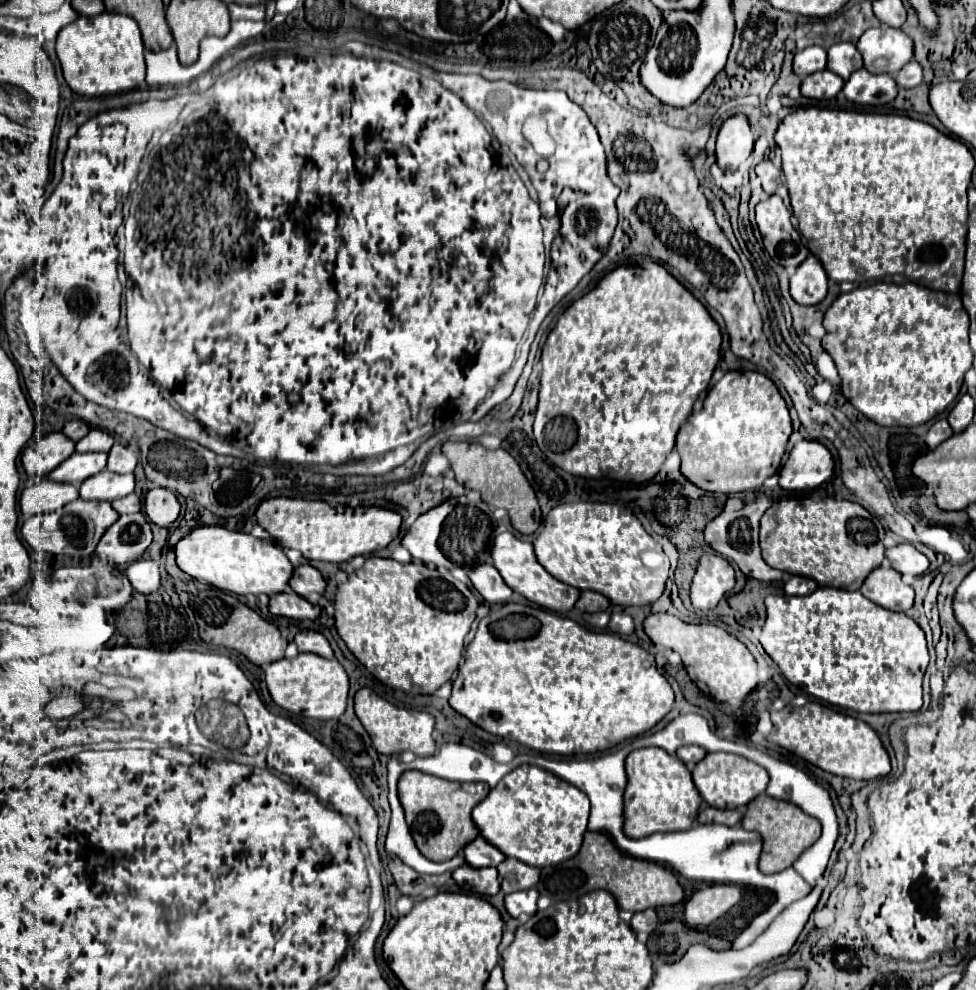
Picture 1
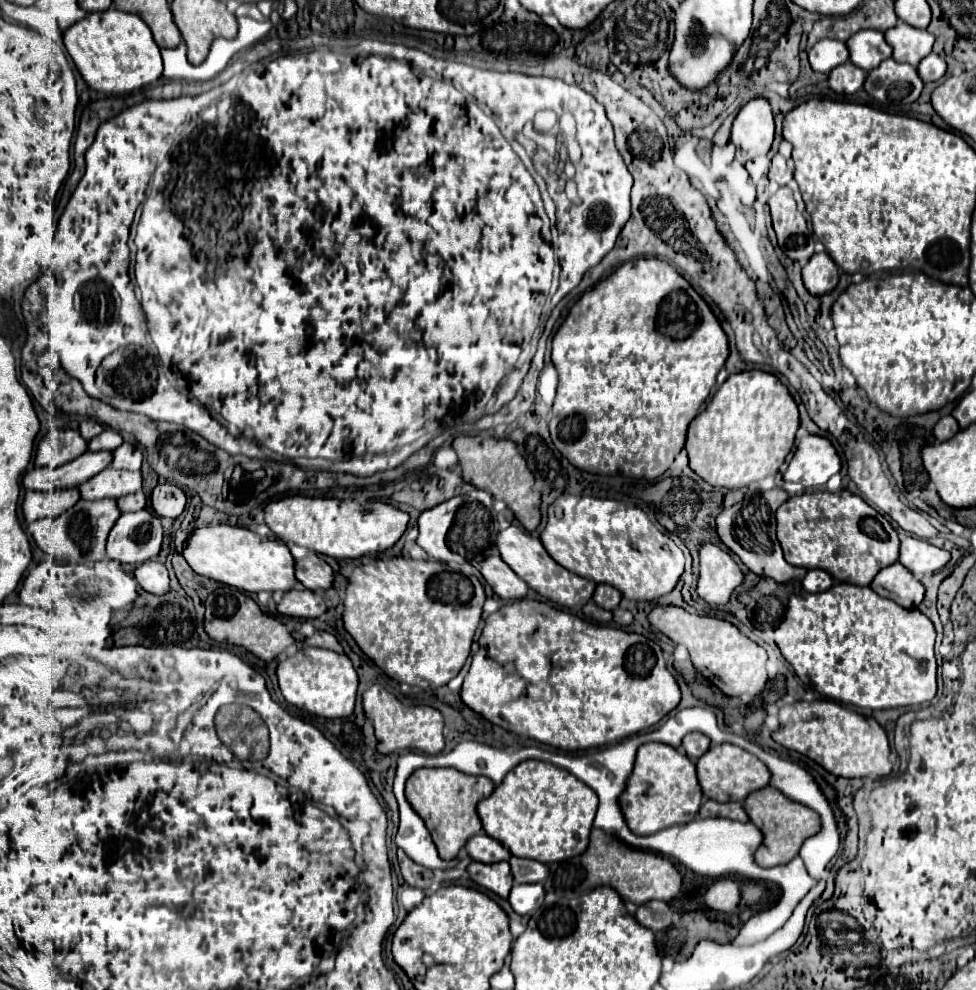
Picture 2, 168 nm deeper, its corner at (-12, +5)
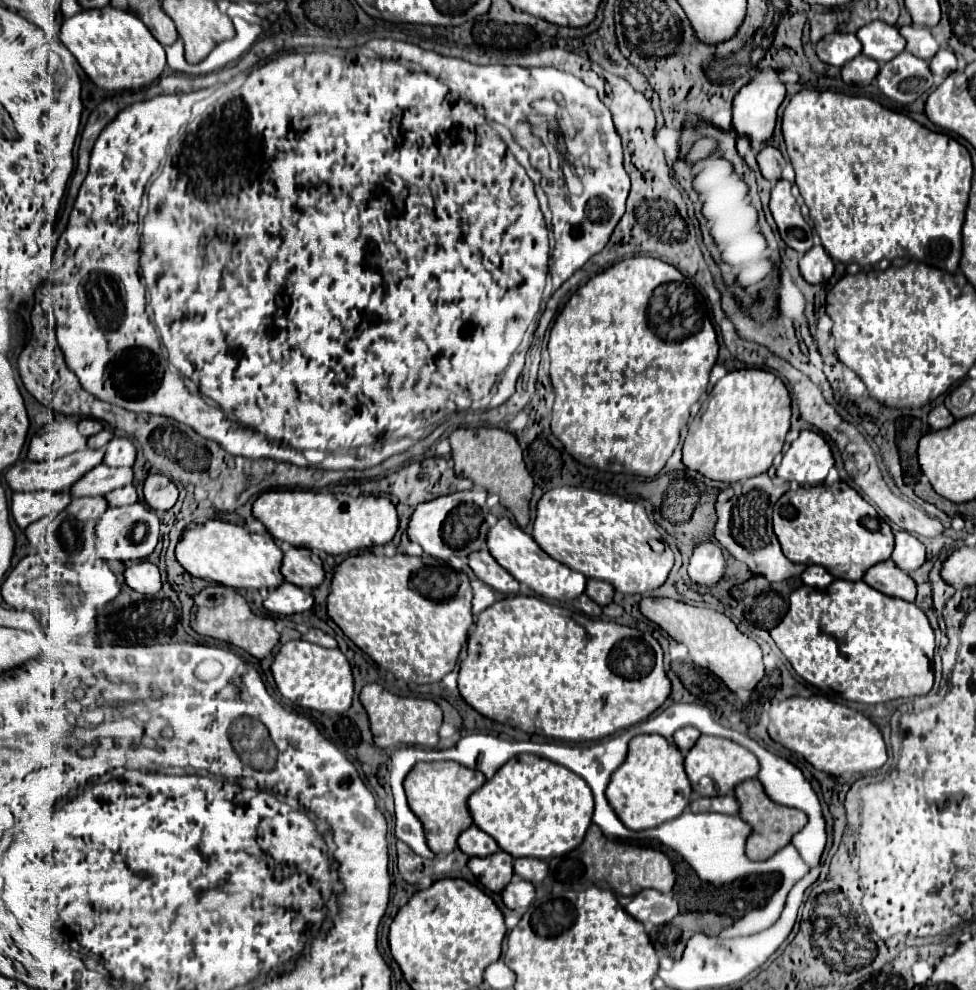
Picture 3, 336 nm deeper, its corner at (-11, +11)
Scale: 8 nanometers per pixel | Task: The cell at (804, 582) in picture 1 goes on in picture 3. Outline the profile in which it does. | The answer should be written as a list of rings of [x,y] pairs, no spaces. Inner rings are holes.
[[[808,565],[806,571],[802,573],[802,581],[810,587],[826,587],[834,581],[834,577],[820,565]]]

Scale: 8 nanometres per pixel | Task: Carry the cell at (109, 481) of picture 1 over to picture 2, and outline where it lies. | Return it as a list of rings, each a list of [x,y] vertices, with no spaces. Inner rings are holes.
[[[113,467],[103,469],[103,473],[85,481],[79,491],[83,499],[103,499],[103,497],[123,497],[141,489],[141,473],[119,471]]]

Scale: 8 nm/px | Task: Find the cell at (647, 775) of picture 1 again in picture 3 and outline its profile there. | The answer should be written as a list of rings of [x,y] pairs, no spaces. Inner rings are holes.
[[[640,735],[628,745],[626,761],[612,773],[606,799],[618,819],[632,831],[656,827],[678,817],[690,803],[692,787],[684,773],[684,757],[662,735]]]

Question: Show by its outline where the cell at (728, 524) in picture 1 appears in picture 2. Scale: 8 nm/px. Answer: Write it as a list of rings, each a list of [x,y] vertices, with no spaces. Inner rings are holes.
[[[745,489],[745,499],[741,503],[735,503],[733,507],[725,509],[717,517],[717,533],[721,541],[739,555],[739,559],[759,577],[771,577],[777,583],[785,583],[789,579],[803,579],[807,569],[793,567],[783,559],[779,541],[775,537],[775,511],[781,503],[789,499],[785,489]]]

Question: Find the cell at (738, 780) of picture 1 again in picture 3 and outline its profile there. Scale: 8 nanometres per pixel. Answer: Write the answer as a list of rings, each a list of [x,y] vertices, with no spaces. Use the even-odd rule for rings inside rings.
[[[700,735],[700,739],[694,743],[690,753],[684,759],[684,769],[690,779],[690,785],[694,793],[702,797],[714,797],[714,795],[726,795],[732,793],[734,787],[750,777],[758,775],[758,759],[742,745],[728,741],[728,739],[718,739],[718,737],[706,737]]]

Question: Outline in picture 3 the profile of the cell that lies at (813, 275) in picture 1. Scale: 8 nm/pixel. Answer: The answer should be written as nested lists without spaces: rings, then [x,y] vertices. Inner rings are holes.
[[[814,232],[812,234],[814,245],[804,257],[802,257],[802,277],[816,285],[816,283],[824,283],[828,281],[832,275],[834,275],[834,261],[830,259],[830,255],[824,251],[824,247],[821,245],[821,240]]]

